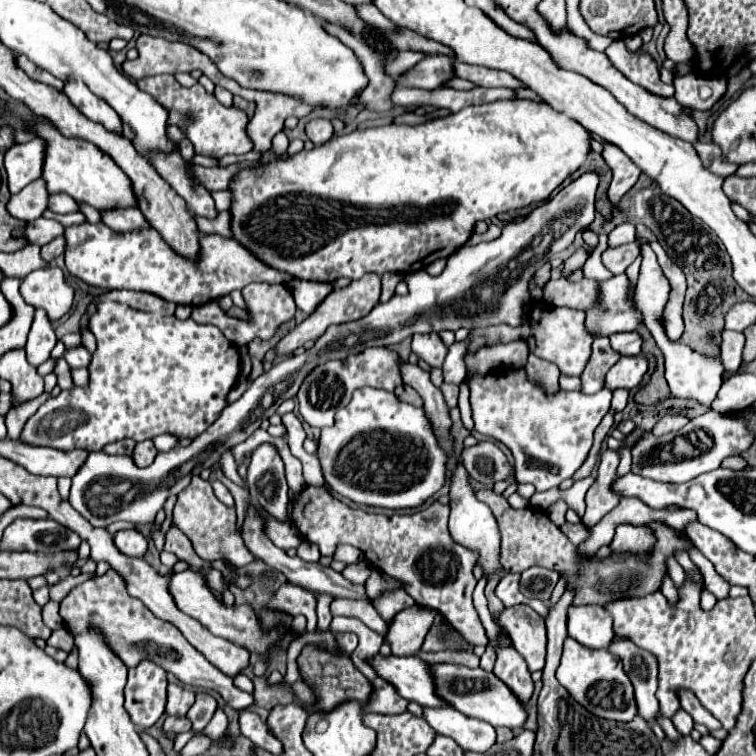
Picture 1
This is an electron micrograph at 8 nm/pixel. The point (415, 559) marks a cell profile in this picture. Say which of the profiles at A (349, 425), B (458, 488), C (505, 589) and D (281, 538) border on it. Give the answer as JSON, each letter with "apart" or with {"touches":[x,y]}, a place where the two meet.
{"A":{"touches":[366,508]},"B":{"touches":[457,541]},"C":"apart","D":{"touches":[297,529]}}

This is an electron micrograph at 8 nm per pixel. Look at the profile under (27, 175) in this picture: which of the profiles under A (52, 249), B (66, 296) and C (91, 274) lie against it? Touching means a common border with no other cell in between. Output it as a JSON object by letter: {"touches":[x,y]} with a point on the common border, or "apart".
{"A":"apart","B":"apart","C":"apart"}

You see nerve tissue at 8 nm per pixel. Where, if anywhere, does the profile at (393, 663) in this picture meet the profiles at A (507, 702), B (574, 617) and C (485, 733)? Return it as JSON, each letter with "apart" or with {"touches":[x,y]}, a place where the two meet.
{"A":{"touches":[435,688]},"B":"apart","C":{"touches":[438,707]}}

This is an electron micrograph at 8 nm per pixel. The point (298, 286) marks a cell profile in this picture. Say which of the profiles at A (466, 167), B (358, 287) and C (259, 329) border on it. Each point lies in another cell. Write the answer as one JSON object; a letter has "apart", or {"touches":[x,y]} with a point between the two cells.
{"A":{"touches":[312,279]},"B":{"touches":[321,302]},"C":{"touches":[294,301]}}

